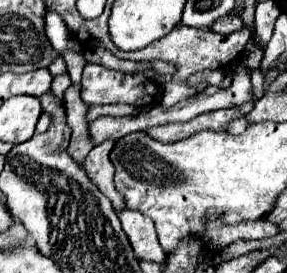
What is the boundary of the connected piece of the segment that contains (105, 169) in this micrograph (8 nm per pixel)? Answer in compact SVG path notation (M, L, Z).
M107 140L107 142L99 144L97 148L93 148L87 154L87 158L83 160L81 168L87 172L89 180L111 200L111 206L117 212L123 212L127 206L125 206L123 196L117 192L117 188L113 184L113 166L109 160L109 152L111 152L113 144L115 144L113 140Z

